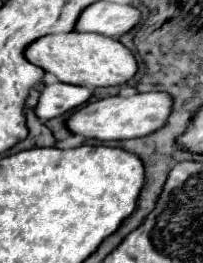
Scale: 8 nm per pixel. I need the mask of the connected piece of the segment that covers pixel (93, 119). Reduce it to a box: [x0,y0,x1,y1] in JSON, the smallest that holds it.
[67,93,171,141]

